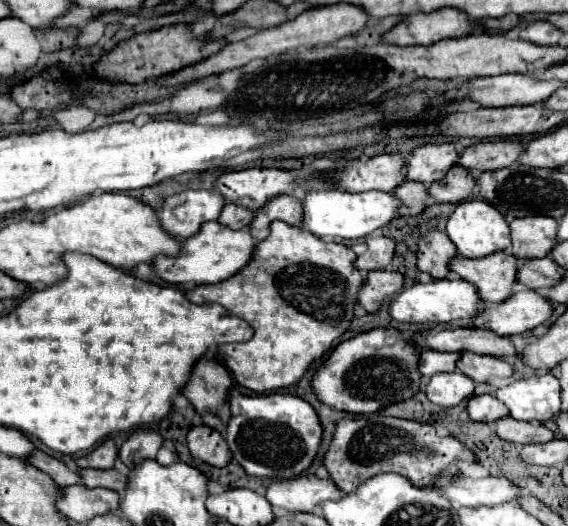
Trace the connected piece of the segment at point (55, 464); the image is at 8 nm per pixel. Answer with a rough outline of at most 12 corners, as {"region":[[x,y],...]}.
{"region":[[32,451],[28,463],[48,473],[58,487],[80,481],[78,473],[44,451]]}

